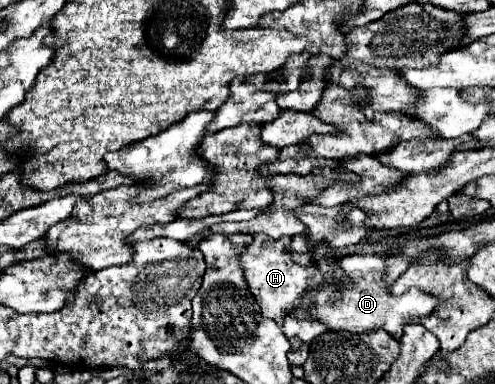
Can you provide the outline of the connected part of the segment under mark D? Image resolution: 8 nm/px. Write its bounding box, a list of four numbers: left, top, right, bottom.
[311,254,439,340]

